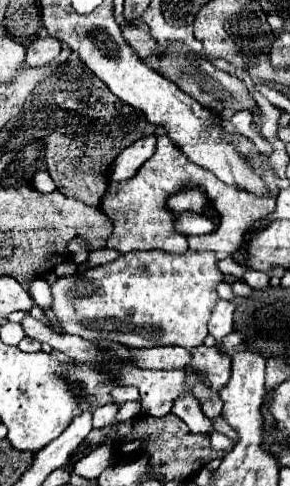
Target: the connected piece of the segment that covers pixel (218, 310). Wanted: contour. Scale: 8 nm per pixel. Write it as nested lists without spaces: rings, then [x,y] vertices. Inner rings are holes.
[[[220,301],[214,307],[210,323],[208,323],[208,331],[210,331],[210,335],[214,335],[216,349],[220,353],[224,353],[224,345],[222,345],[224,335],[228,335],[232,331],[232,313],[234,313],[234,303],[232,301]]]

